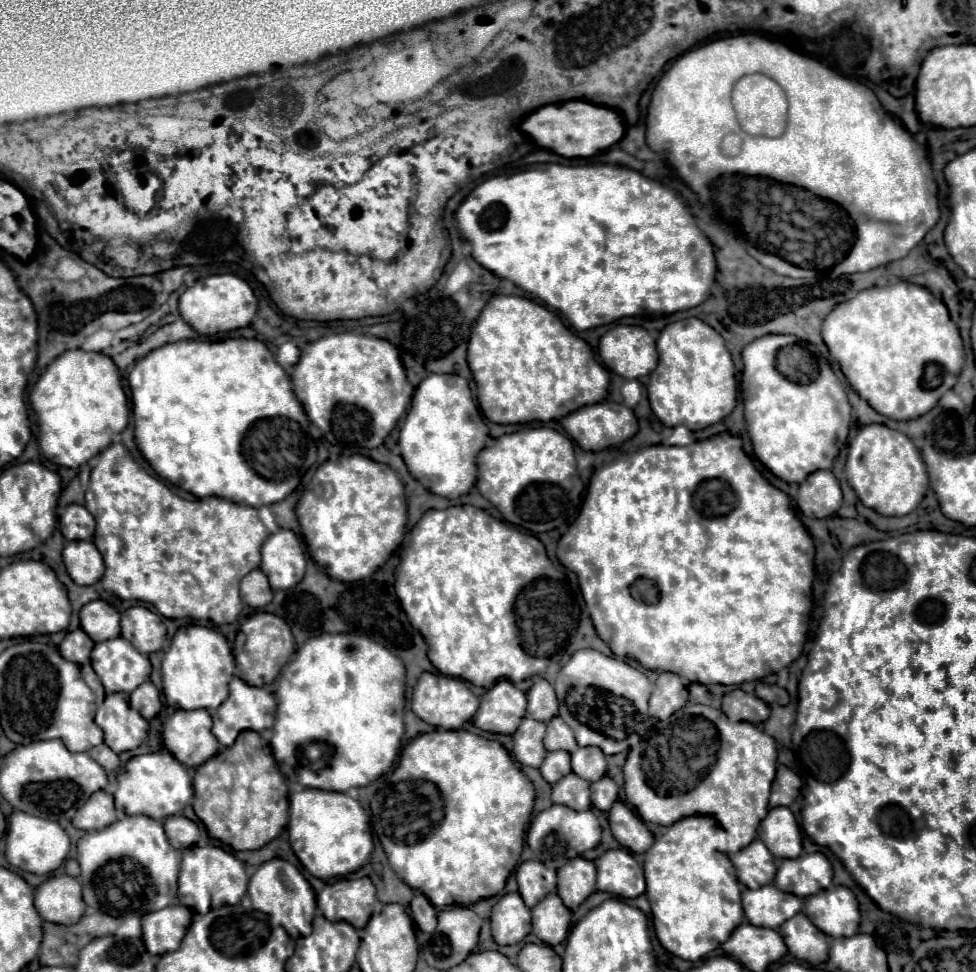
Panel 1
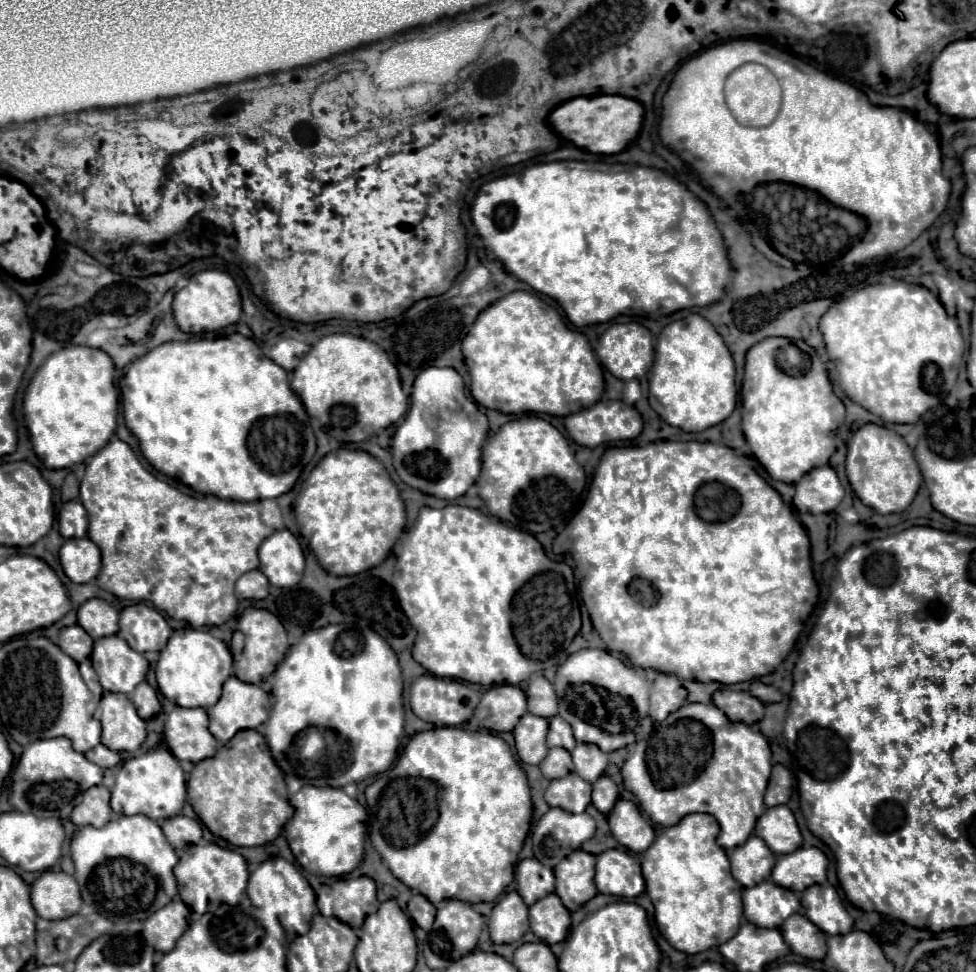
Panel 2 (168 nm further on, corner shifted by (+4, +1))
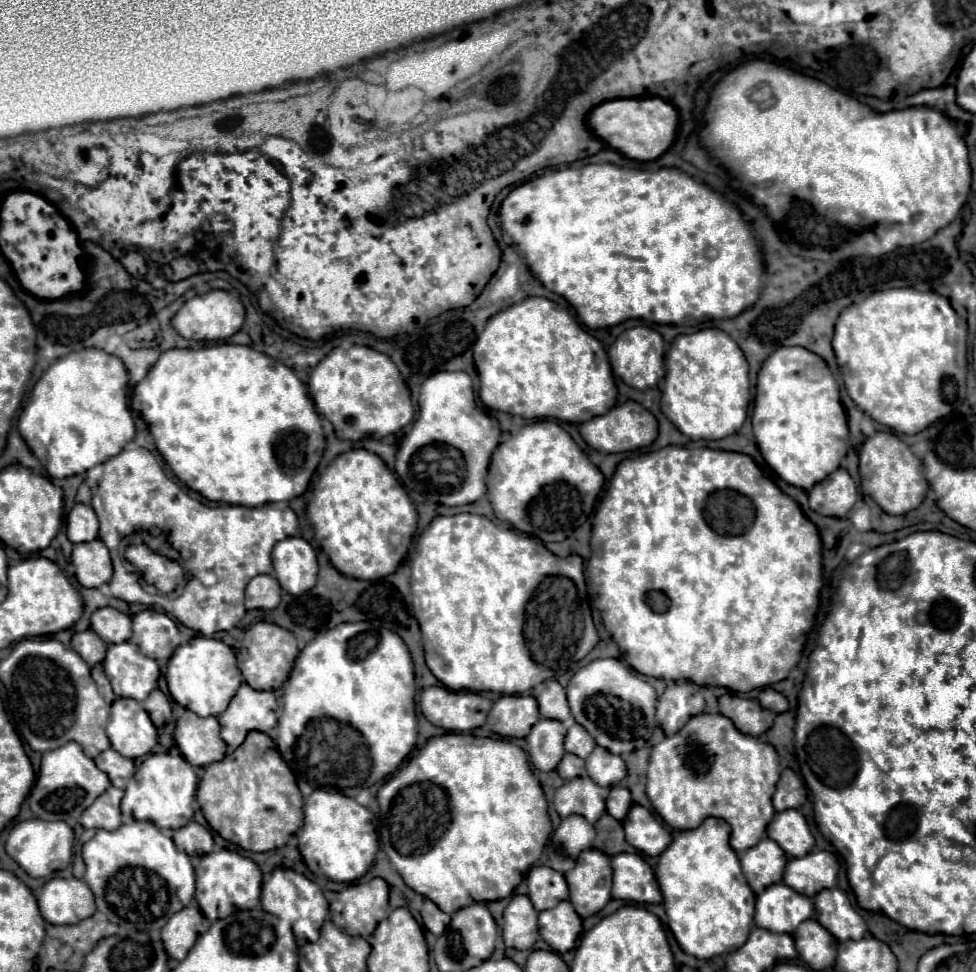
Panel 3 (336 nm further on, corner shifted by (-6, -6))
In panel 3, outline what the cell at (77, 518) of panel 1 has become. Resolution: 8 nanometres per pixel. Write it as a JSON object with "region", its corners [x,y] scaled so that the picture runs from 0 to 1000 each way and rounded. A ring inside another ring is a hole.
{"region":[[[77,519],[69,531],[69,553],[75,560],[93,558],[101,549],[101,535],[93,521]]]}

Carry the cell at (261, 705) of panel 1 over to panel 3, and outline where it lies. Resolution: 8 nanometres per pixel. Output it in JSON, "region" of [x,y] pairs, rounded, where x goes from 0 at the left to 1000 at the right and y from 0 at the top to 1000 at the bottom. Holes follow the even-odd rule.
{"region":[[[249,702],[235,728],[222,737],[226,745],[226,759],[237,770],[243,770],[249,765],[253,753],[276,753],[284,747],[284,728],[286,724],[280,712],[259,710]]]}

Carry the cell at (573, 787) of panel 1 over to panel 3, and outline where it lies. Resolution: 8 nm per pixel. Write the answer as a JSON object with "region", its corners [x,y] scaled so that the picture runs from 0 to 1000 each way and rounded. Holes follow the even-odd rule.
{"region":[[[597,798],[587,800],[571,811],[567,827],[575,842],[581,842],[581,837],[597,837],[601,846],[610,848],[620,835],[620,821],[622,811],[610,807],[603,798]]]}

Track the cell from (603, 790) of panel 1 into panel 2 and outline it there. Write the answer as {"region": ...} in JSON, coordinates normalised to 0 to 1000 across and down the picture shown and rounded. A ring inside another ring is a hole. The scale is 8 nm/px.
{"region":[[[616,797],[616,801],[612,801],[612,806],[608,806],[608,818],[606,820],[608,820],[608,828],[616,836],[624,836],[628,832],[628,826],[634,820],[634,812],[622,797]]]}

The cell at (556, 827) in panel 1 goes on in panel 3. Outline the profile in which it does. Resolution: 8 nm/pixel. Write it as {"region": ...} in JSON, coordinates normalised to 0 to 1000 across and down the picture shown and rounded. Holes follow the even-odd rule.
{"region":[[[581,840],[575,844],[573,852],[560,866],[560,883],[563,891],[571,897],[581,897],[589,891],[591,881],[606,872],[610,862],[610,852],[597,840]]]}

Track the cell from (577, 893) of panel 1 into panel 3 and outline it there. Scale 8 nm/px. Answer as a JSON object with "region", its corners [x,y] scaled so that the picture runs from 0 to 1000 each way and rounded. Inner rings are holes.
{"region":[[[597,874],[597,879],[593,879],[593,887],[581,895],[579,903],[585,918],[583,926],[595,944],[612,940],[626,926],[626,881],[616,874]]]}

